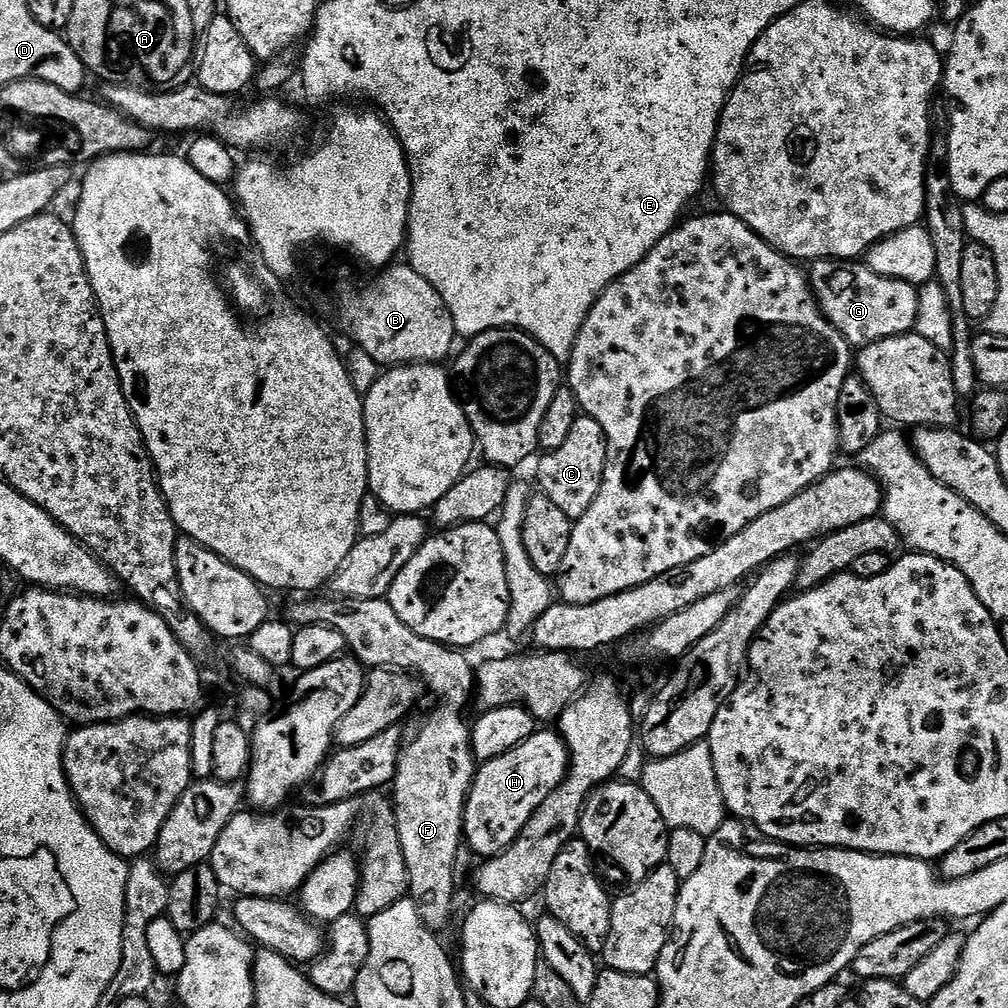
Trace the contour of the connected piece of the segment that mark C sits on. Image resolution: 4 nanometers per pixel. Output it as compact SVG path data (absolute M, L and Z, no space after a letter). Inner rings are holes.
M580 414L577 415L574 426L570 426L570 435L566 442L562 442L558 450L541 455L540 465L536 468L539 491L574 522L580 520L582 514L590 510L594 498L598 498L598 490L604 481L607 449L608 439L602 426L598 426L594 418Z

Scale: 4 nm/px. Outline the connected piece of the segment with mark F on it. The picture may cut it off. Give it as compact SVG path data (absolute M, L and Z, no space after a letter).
M327 594L328 596L317 595L315 598L296 598L292 605L288 608L286 613L287 619L293 625L303 626L305 624L325 624L334 630L338 630L338 634L344 636L344 643L347 651L351 653L355 659L359 660L361 664L367 666L369 669L386 668L389 670L403 670L405 673L411 674L413 677L420 676L419 683L429 688L434 695L440 699L440 705L432 712L432 717L421 726L416 732L416 737L409 739L407 743L401 747L400 761L396 767L396 779L390 785L390 799L392 807L396 809L396 825L398 826L398 838L402 842L402 854L406 854L406 870L408 871L408 891L410 898L416 903L420 910L420 916L428 923L428 927L433 930L441 930L448 924L448 919L452 916L452 891L456 888L456 855L460 852L460 844L462 848L462 837L464 834L464 804L468 800L468 792L472 788L472 780L476 777L476 770L478 761L472 755L472 730L469 721L464 721L463 708L470 704L474 696L474 668L473 665L468 665L468 660L463 651L453 650L443 644L435 644L432 640L422 638L418 634L414 634L414 630L410 630L410 626L406 626L406 622L402 622L402 618L398 618L398 614L394 614L394 606L390 606L387 599L371 600L370 598L346 598L345 596L337 596L335 594Z

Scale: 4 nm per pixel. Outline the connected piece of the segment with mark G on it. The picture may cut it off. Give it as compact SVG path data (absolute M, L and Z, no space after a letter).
M814 260L811 261L806 275L822 314L843 334L853 349L859 350L874 342L882 342L882 338L894 338L898 334L906 334L915 329L920 296L920 288L917 285L874 274L874 270L870 270L867 263L856 260Z

